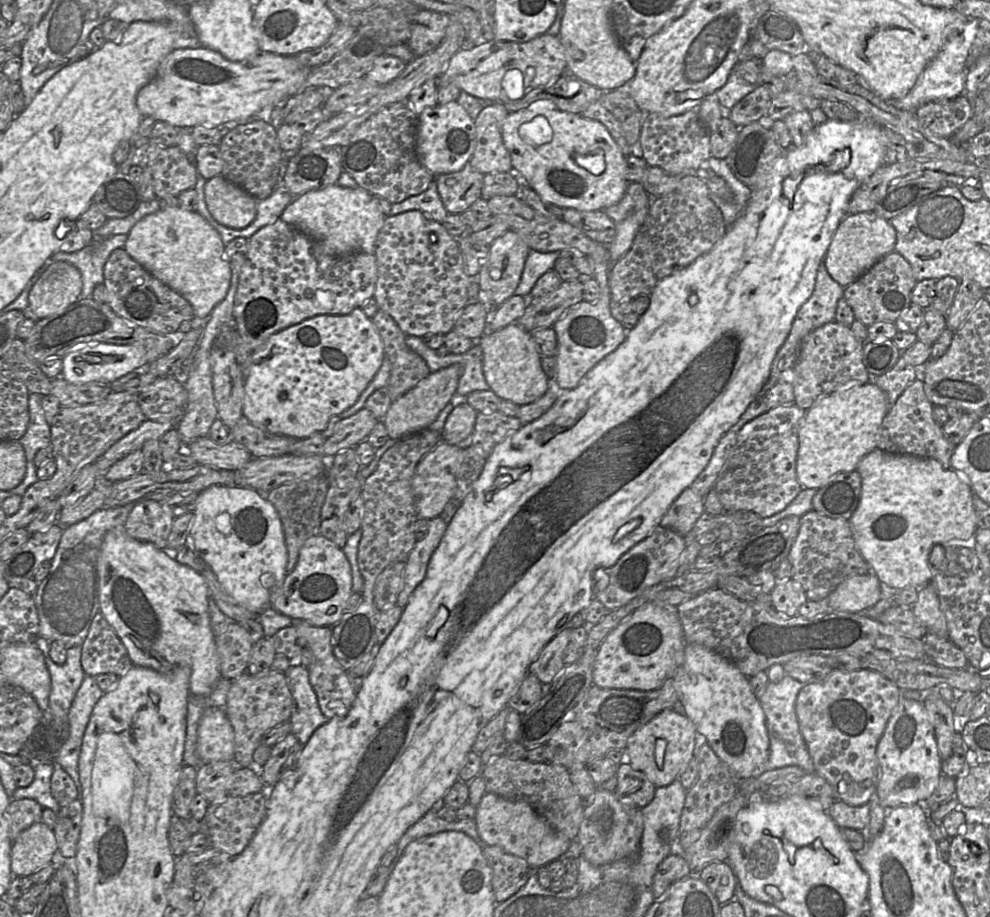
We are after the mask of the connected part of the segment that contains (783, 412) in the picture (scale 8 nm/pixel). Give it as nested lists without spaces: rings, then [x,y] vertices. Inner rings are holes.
[[[795,404],[775,407],[746,423],[722,467],[714,489],[724,511],[748,510],[762,518],[784,510],[803,487],[796,475],[799,429],[806,410]]]

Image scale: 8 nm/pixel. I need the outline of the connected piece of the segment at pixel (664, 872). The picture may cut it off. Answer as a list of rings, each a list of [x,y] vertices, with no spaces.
[[[682,853],[668,855],[658,865],[653,877],[652,891],[654,899],[660,898],[675,881],[692,874]]]

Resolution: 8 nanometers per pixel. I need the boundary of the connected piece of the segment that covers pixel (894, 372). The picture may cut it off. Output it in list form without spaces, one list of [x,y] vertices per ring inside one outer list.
[[[901,356],[893,368],[883,375],[870,377],[869,382],[884,391],[891,406],[916,379],[918,379],[918,369]]]

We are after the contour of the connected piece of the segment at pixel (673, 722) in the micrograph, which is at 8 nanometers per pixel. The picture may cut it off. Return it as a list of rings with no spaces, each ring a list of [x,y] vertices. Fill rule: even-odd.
[[[665,709],[631,735],[624,749],[625,760],[633,769],[643,772],[656,787],[667,786],[679,779],[680,774],[687,768],[695,756],[696,745],[697,730],[690,718],[674,709]]]

